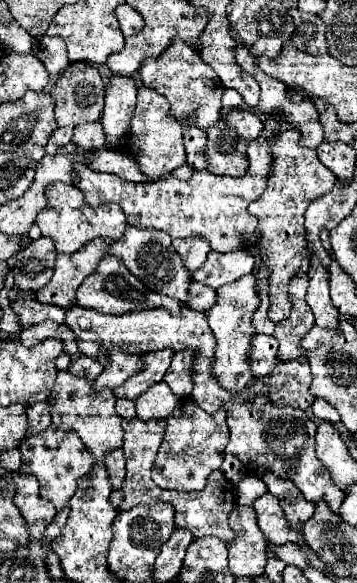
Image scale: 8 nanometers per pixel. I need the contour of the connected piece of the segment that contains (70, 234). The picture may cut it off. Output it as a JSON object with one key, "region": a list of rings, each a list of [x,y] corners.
{"region":[[[53,184],[51,188],[47,188],[47,208],[39,212],[37,224],[43,236],[51,236],[55,240],[57,252],[65,252],[65,254],[77,252],[83,244],[87,244],[97,236],[117,240],[123,236],[123,230],[127,226],[119,204],[103,204],[99,208],[91,208],[83,200],[83,192],[79,192],[79,188],[69,184]]]}

